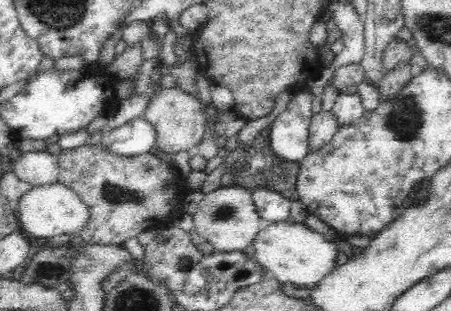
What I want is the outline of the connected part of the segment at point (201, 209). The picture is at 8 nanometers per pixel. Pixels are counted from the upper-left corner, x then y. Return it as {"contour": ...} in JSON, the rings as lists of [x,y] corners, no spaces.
{"contour":[[[235,186],[219,187],[216,191],[207,193],[198,204],[192,219],[196,232],[218,253],[242,252],[246,246],[251,245],[254,234],[257,234],[262,224],[249,190]]]}

